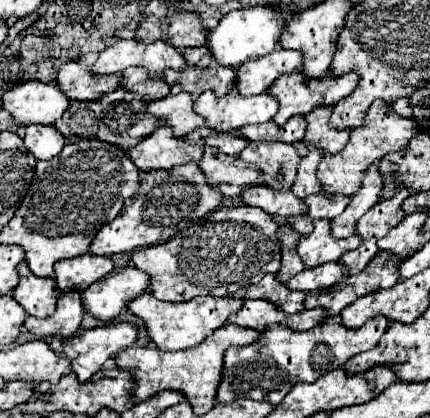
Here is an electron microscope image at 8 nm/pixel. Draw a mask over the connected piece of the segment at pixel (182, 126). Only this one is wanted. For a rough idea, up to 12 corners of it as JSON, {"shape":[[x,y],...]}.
{"shape":[[191,94],[149,102],[147,112],[183,138],[201,126]]}

